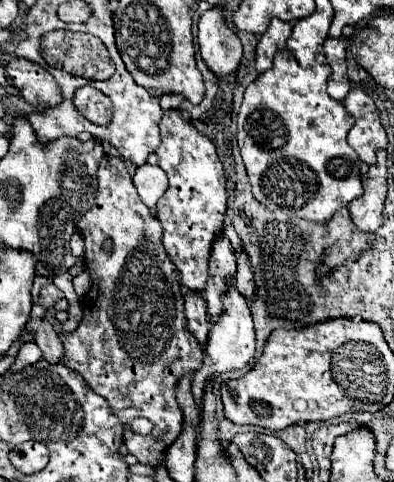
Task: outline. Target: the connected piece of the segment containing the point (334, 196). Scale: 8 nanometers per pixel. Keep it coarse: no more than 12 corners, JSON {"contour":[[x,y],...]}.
{"contour":[[278,51],[238,147],[270,211],[326,223],[362,195],[328,65]]}

